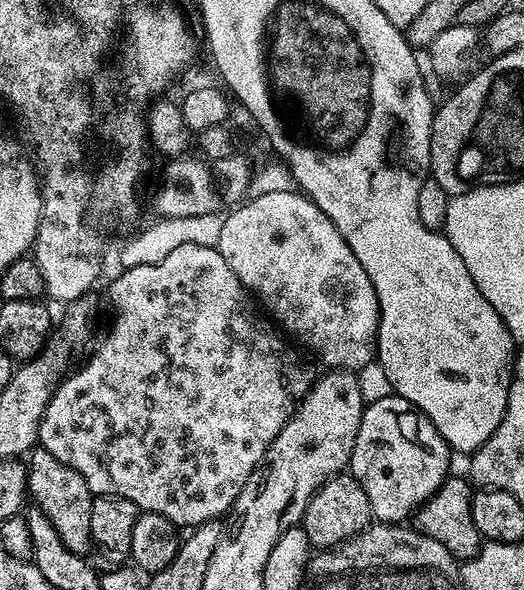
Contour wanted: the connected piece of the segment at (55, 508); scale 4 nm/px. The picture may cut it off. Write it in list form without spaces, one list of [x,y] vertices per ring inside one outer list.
[[[43,449],[33,450],[27,456],[26,466],[28,468],[28,495],[36,498],[33,499],[35,506],[39,507],[42,513],[46,513],[46,517],[50,517],[50,525],[54,525],[54,529],[58,529],[58,537],[62,537],[62,545],[66,545],[66,549],[70,549],[70,553],[87,556],[93,550],[90,509],[94,496],[92,490],[86,485],[86,481],[69,463],[58,461],[58,457],[54,457],[54,453]]]

